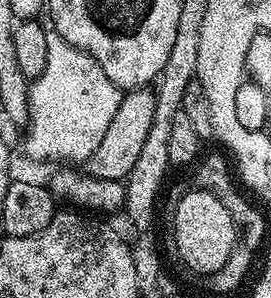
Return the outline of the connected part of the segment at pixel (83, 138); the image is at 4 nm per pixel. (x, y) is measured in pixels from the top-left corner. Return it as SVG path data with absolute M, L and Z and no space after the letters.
M48 32L47 38L49 60L45 71L29 85L31 138L27 149L35 157L64 157L67 163L83 163L97 151L97 143L117 115L121 91L88 53L70 45L57 32Z

